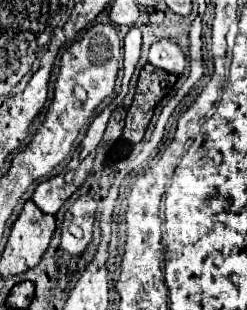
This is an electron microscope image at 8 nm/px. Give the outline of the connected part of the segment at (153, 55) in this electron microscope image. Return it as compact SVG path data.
M170 40L154 42L148 52L148 62L152 66L158 66L170 74L176 74L176 76L180 76L186 66L186 58L184 58L182 50Z

